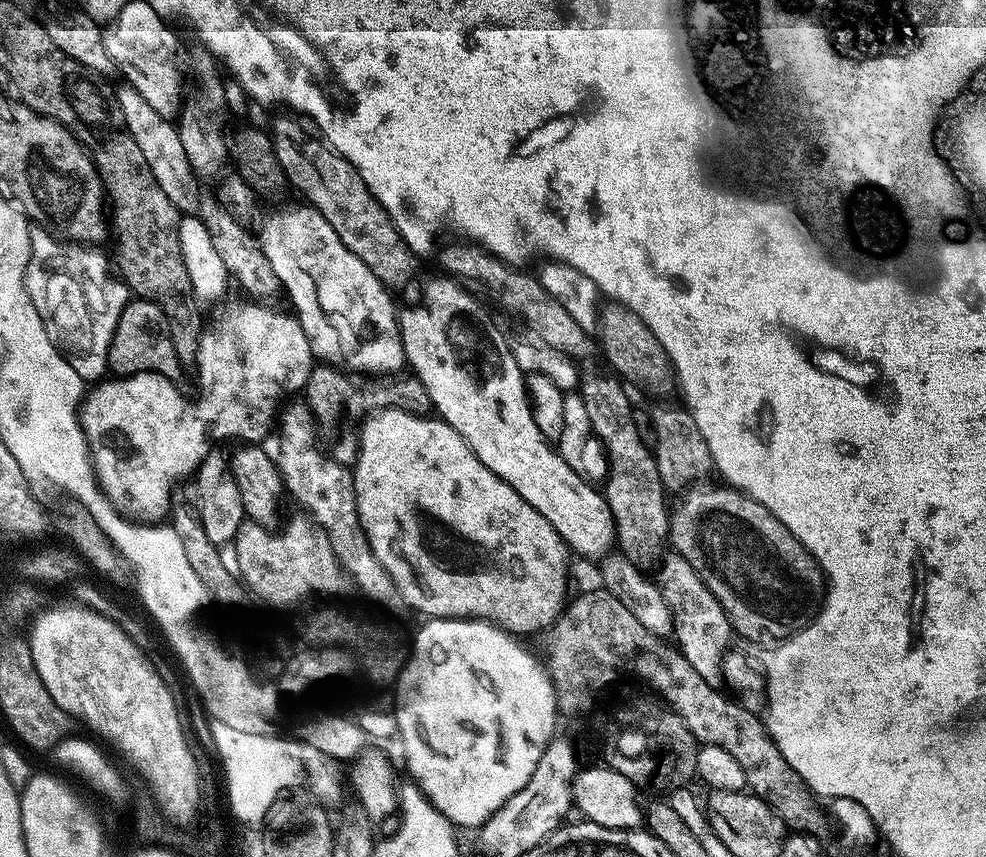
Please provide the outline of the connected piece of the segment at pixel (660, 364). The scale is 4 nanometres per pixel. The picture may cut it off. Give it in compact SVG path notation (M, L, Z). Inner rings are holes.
M608 302L599 309L598 323L594 333L598 341L598 348L604 351L604 356L608 359L608 364L613 373L621 381L629 385L637 384L640 388L649 388L656 396L664 396L668 391L674 388L674 369L672 363L668 361L668 356L662 350L662 346L654 338L654 334L624 304ZM629 380L629 381L628 381Z

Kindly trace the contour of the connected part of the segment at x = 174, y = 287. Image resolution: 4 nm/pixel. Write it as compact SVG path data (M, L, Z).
M98 126L94 130L83 131L78 139L81 144L88 140L92 140L92 144L96 144L96 152L91 157L97 172L100 173L100 182L110 203L110 228L112 224L112 236L116 239L114 268L119 279L128 285L129 293L133 297L151 298L164 311L170 326L170 334L174 338L174 350L178 350L181 365L195 365L198 342L200 335L204 333L206 320L205 317L200 317L201 305L198 303L196 295L192 293L190 278L179 267L172 268L173 257L180 251L178 242L178 230L182 219L180 209L174 206L174 202L170 202L170 198L166 198L162 186L158 186L158 182L154 182L154 174L150 170L150 166L146 166L146 157L142 155L142 150L138 150L138 142L134 142L132 136L118 136L116 144L112 144L112 140L107 140L106 130Z

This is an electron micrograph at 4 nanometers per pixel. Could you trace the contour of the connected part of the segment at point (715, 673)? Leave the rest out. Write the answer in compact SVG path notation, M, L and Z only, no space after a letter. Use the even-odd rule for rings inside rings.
M669 551L659 564L660 569L657 570L656 576L654 575L654 583L660 589L672 615L675 643L686 662L690 662L690 666L694 666L694 670L698 670L698 674L702 674L702 678L710 682L710 686L720 688L724 684L720 663L724 660L725 652L729 651L731 644L728 643L734 640L731 623L714 594L710 594L710 590L698 578L694 566L686 562L686 558L682 558L677 552Z

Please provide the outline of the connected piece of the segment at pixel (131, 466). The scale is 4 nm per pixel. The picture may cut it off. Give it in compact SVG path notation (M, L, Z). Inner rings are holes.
M143 372L142 374L134 374L133 376L125 376L123 378L108 378L103 382L97 383L96 388L87 393L86 399L82 404L82 423L84 426L84 437L89 436L120 436L120 484L108 484L108 488L112 488L112 493L108 495L110 499L125 511L132 510L139 519L146 522L160 522L169 515L172 507L172 489L177 487L186 476L191 477L193 473L201 467L200 460L204 460L208 456L208 444L210 445L210 437L208 434L208 424L202 422L201 416L198 415L195 403L190 399L187 400L182 393L179 392L177 385L173 381L168 380L162 374L154 374L153 372Z

